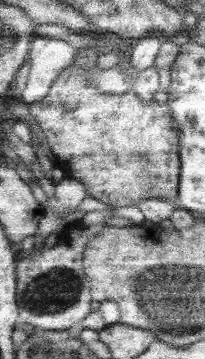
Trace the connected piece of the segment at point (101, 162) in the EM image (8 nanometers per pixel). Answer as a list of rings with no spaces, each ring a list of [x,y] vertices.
[[[80,49],[74,67],[64,71],[52,85],[44,103],[34,103],[30,115],[44,129],[44,137],[54,151],[56,167],[86,187],[86,195],[104,205],[128,207],[144,199],[178,203],[180,153],[178,133],[170,129],[168,105],[142,103],[134,93],[108,95],[94,89],[86,79],[96,67],[100,51]]]

